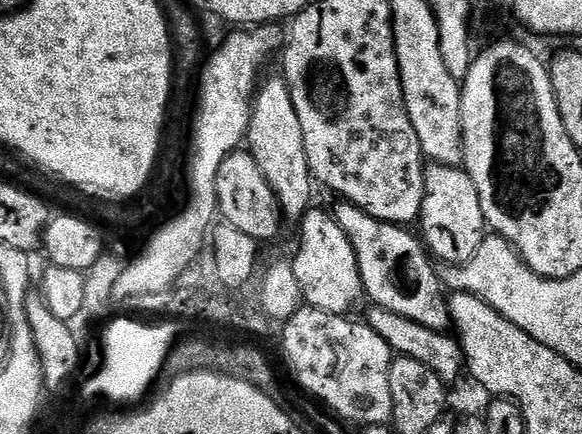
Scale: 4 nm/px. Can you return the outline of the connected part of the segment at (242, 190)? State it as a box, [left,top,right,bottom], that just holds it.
[216,152,284,243]

